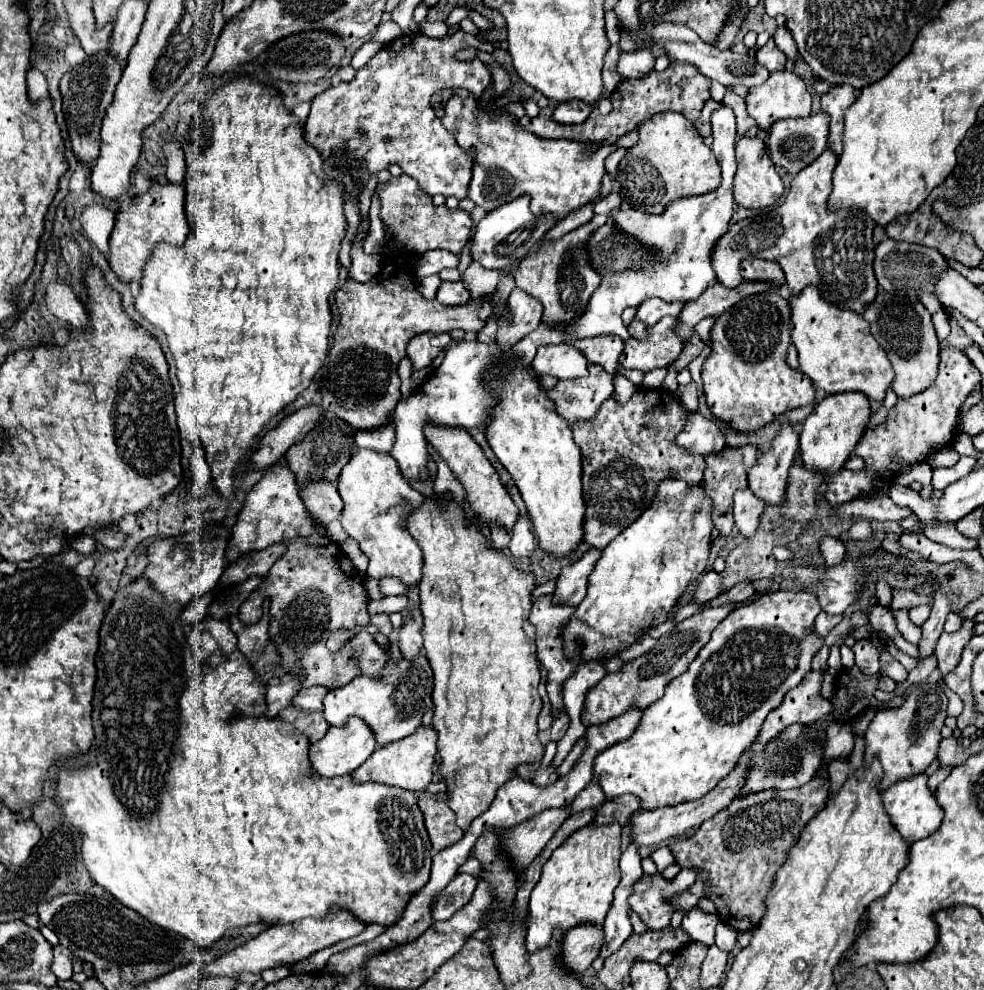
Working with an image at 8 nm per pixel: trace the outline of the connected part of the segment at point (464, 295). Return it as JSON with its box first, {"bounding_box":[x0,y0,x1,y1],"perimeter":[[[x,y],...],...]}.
{"bounding_box":[436,280,470,306],"perimeter":[[[458,280],[458,282],[442,282],[436,294],[436,300],[444,306],[462,306],[470,300],[470,292],[466,290],[466,286]]]}

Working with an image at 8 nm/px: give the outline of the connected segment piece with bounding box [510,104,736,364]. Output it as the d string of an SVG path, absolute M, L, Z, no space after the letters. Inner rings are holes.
M722 104L712 114L712 150L722 166L722 182L714 192L694 196L692 200L674 200L666 204L662 214L648 214L642 210L612 210L610 222L624 236L634 238L644 250L648 250L650 262L646 266L630 266L618 274L608 272L602 276L600 286L590 296L586 310L562 326L540 324L530 336L522 338L516 346L512 346L512 356L522 356L524 364L530 364L536 348L540 344L564 344L580 338L594 338L600 334L616 334L622 340L630 336L626 324L622 322L622 312L628 306L638 308L648 298L660 298L664 302L692 302L696 300L710 284L716 282L716 272L712 268L712 252L716 242L728 232L734 200L732 200L732 180L736 174L736 158L734 158L734 142L736 142L736 116L734 112Z

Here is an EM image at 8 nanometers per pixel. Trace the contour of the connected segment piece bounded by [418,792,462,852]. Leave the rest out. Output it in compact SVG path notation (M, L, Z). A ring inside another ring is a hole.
M420 792L418 794L418 804L424 812L426 830L430 834L432 848L436 852L456 844L462 838L462 830L456 826L454 812L448 808L446 800L440 800L440 794Z

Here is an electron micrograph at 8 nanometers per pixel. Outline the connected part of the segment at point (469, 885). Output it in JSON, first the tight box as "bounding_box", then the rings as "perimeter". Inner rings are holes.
{"bounding_box":[432,874,478,922],"perimeter":[[[456,874],[452,882],[438,892],[438,896],[432,902],[432,918],[434,922],[438,920],[448,920],[454,916],[464,904],[470,902],[474,890],[476,890],[478,880],[470,874]]]}

